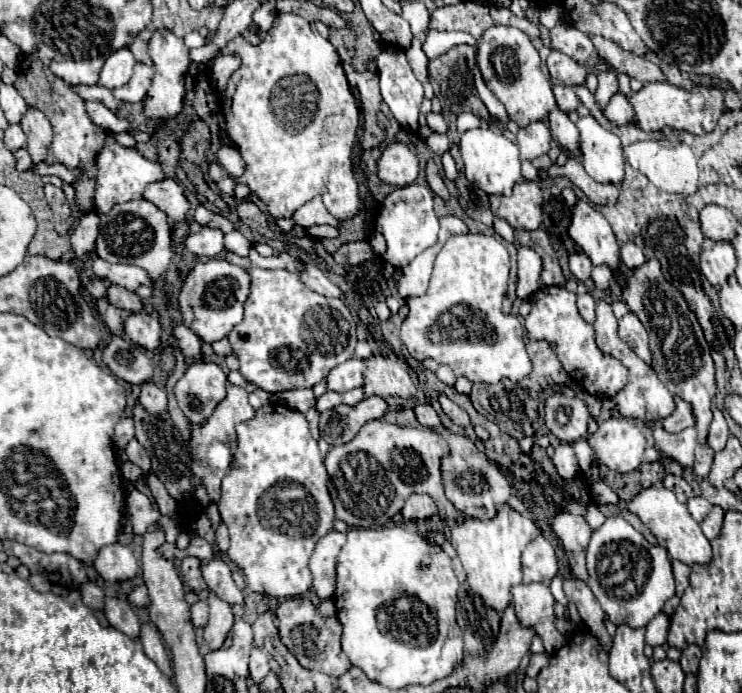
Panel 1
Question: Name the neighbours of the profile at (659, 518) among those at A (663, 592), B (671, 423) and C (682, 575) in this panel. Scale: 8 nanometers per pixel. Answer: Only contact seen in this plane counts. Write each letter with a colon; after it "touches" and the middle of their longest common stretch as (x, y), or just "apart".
A: touches (666, 550)
B: apart
C: touches (681, 561)

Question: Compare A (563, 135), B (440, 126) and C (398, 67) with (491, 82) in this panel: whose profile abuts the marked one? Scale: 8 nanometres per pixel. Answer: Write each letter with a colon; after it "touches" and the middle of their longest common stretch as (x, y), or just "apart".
A: touches (549, 112)
B: apart
C: apart

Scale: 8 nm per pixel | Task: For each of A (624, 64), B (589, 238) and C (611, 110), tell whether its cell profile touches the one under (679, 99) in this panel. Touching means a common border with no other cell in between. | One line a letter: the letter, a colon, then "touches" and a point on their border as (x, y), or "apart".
A: touches (654, 81)
B: apart
C: touches (631, 108)

